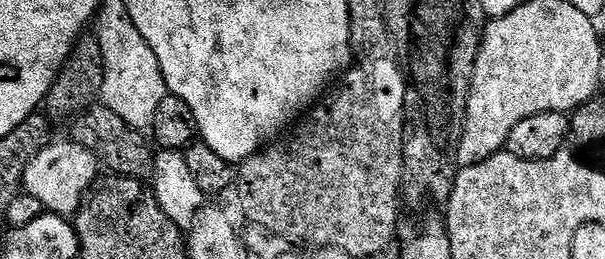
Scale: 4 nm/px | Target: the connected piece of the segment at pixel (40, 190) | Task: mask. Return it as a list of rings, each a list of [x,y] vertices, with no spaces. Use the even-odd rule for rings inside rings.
[[[52,142],[33,156],[30,163],[23,169],[21,185],[28,196],[42,203],[44,210],[58,216],[69,217],[79,211],[81,198],[92,188],[91,183],[97,171],[99,171],[99,165],[95,157],[75,142]]]

